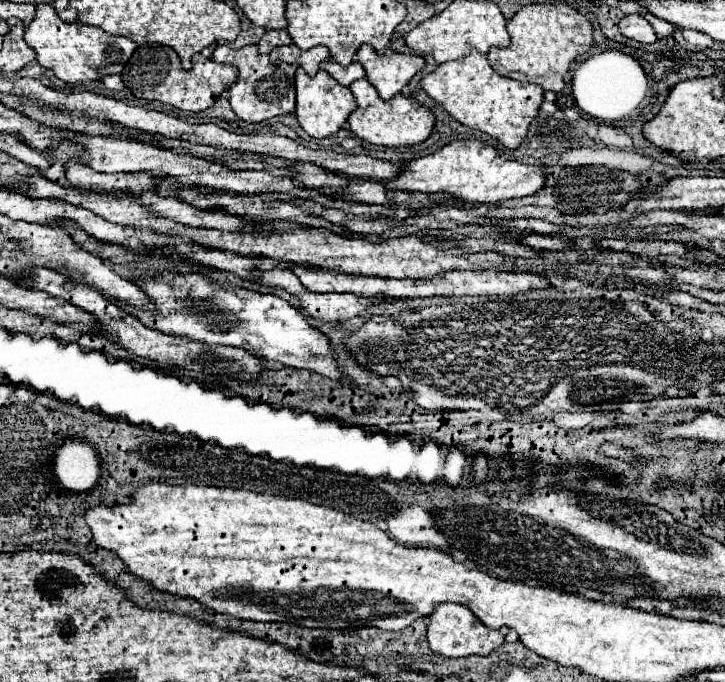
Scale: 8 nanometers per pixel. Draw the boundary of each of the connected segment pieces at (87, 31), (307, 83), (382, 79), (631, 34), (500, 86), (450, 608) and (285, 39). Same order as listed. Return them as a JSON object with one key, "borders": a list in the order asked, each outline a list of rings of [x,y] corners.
{"borders":[[[[39,4],[35,18],[25,28],[25,42],[37,52],[37,62],[51,70],[59,80],[75,84],[85,80],[99,80],[107,74],[119,74],[125,62],[131,58],[137,44],[129,38],[107,34],[97,26],[81,22],[65,24],[51,4]]],[[[303,68],[295,74],[295,90],[297,90],[297,108],[295,116],[301,128],[313,138],[325,138],[343,128],[347,116],[355,110],[355,98],[347,86],[341,86],[331,74],[319,70],[315,76],[307,76]]],[[[369,44],[357,50],[357,60],[367,72],[367,80],[373,82],[379,96],[389,100],[423,68],[419,54],[377,54]]],[[[631,14],[631,16],[625,16],[621,22],[619,22],[619,30],[623,36],[631,38],[631,40],[637,40],[637,42],[645,42],[645,44],[651,44],[657,40],[655,32],[653,32],[653,26],[641,16],[641,14]]],[[[473,50],[465,58],[443,62],[427,74],[427,96],[441,104],[463,126],[489,134],[505,148],[517,148],[539,112],[543,90],[531,82],[517,82],[499,76],[487,62],[487,56]]],[[[439,604],[439,608],[429,616],[429,626],[427,626],[427,642],[431,650],[447,658],[471,656],[471,654],[489,656],[497,646],[503,644],[505,634],[507,628],[499,628],[499,630],[487,628],[481,620],[477,620],[477,616],[469,608],[461,604]]],[[[265,30],[263,38],[259,40],[259,50],[263,54],[269,54],[271,48],[275,46],[283,46],[283,44],[291,44],[291,36],[285,30]]]]}

